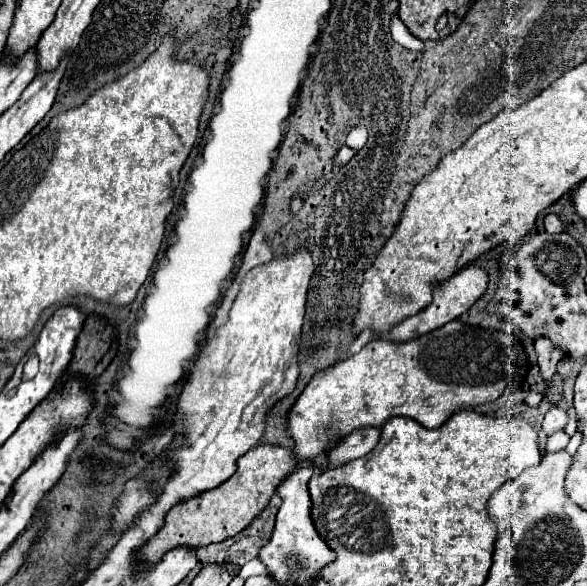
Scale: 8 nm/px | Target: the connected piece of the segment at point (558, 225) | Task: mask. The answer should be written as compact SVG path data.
M553 213L545 215L543 225L545 225L545 231L547 231L547 233L561 233L561 231L563 231L563 223L561 223L559 217L553 215Z

